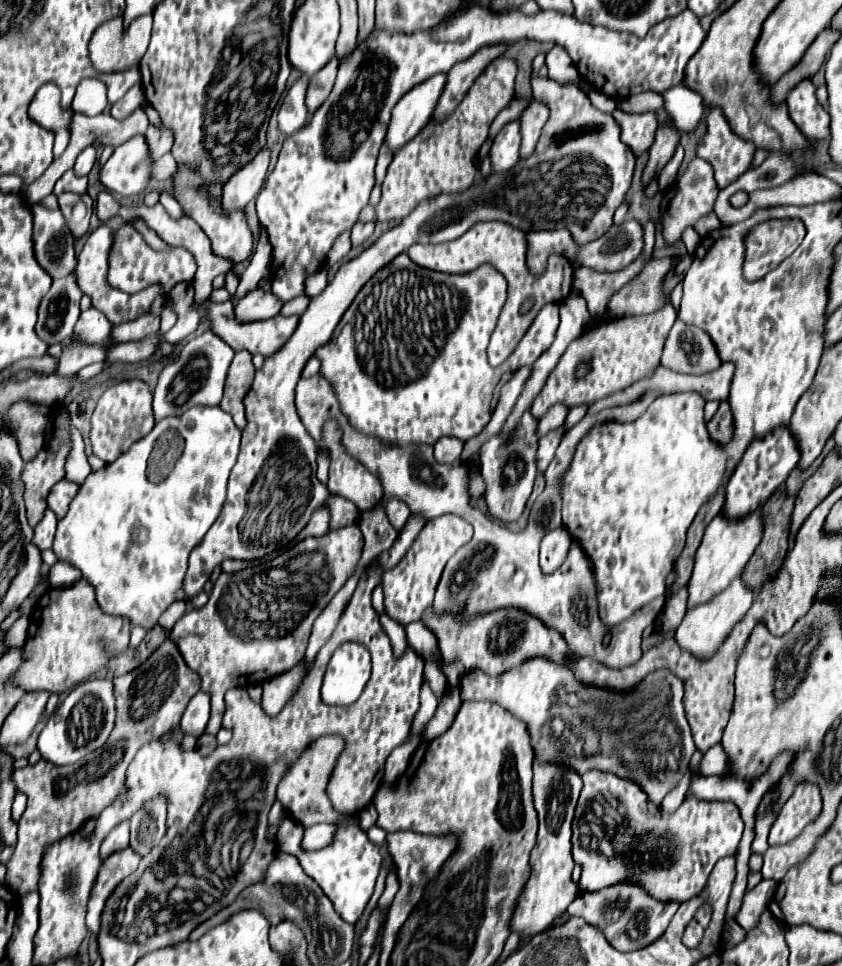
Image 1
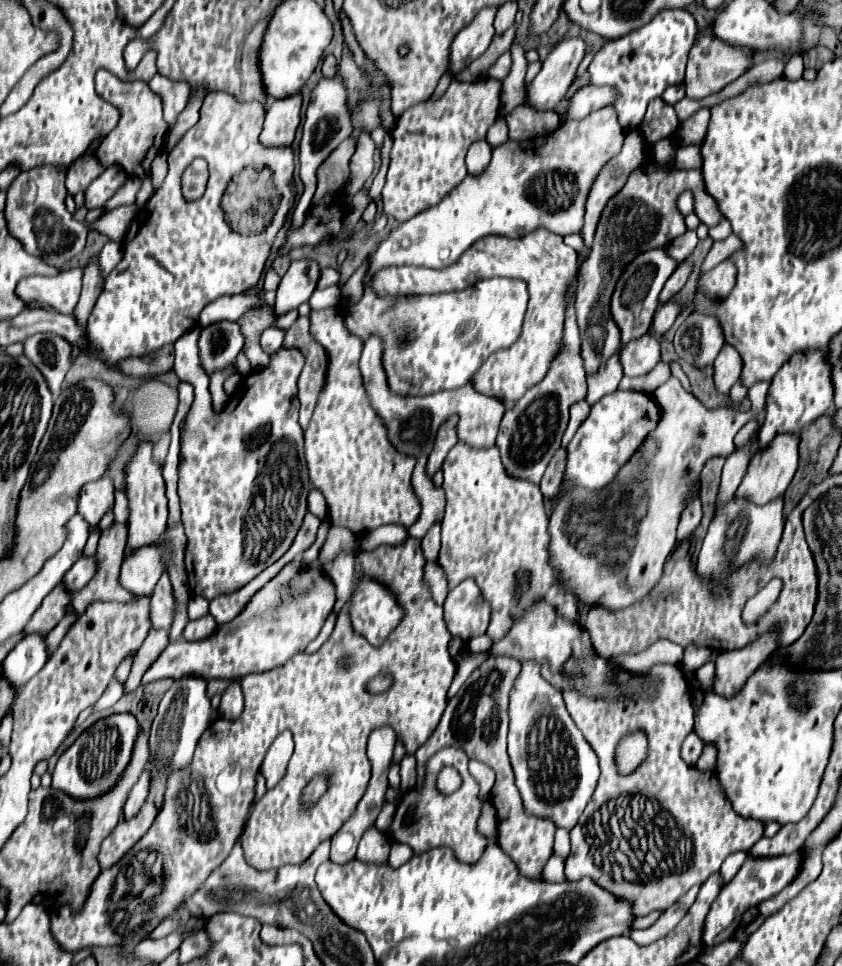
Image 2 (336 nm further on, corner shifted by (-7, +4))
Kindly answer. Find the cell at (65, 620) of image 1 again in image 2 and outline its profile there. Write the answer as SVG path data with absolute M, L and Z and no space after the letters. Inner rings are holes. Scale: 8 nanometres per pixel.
M114 522L108 530L101 531L96 550L96 576L92 576L84 590L72 596L72 606L76 612L84 612L84 608L96 600L114 600L126 604L136 600L136 594L118 584L118 570L122 564L127 537L127 525L122 523Z

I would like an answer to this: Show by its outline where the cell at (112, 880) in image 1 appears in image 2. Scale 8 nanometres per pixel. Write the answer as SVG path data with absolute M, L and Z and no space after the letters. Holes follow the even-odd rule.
M148 798L132 820L122 820L120 826L114 828L114 832L102 842L102 848L98 854L100 870L108 870L110 866L114 866L150 830L150 826L154 824L156 812L158 810Z

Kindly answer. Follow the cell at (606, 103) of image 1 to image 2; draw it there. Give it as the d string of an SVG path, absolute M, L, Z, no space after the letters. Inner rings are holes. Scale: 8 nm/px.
M682 192L682 194L678 196L678 200L676 200L676 206L678 206L678 210L680 210L682 216L688 216L688 214L692 212L692 208L694 208L692 192Z

